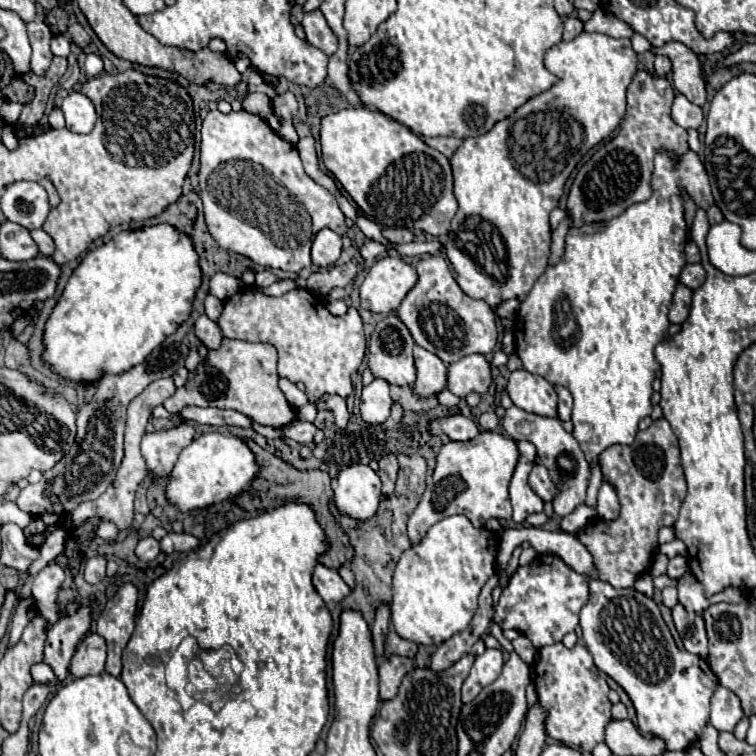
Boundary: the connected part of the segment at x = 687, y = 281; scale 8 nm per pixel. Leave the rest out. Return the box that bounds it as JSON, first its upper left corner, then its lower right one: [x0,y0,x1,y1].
[680,264,706,290]

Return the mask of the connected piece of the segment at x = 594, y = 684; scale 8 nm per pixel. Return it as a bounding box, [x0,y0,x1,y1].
[534,642,612,752]

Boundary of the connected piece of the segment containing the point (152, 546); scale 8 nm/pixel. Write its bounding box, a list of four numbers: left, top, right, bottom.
[136,536,160,562]

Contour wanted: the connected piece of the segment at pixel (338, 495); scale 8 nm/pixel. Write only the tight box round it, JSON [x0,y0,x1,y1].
[334,466,382,520]

